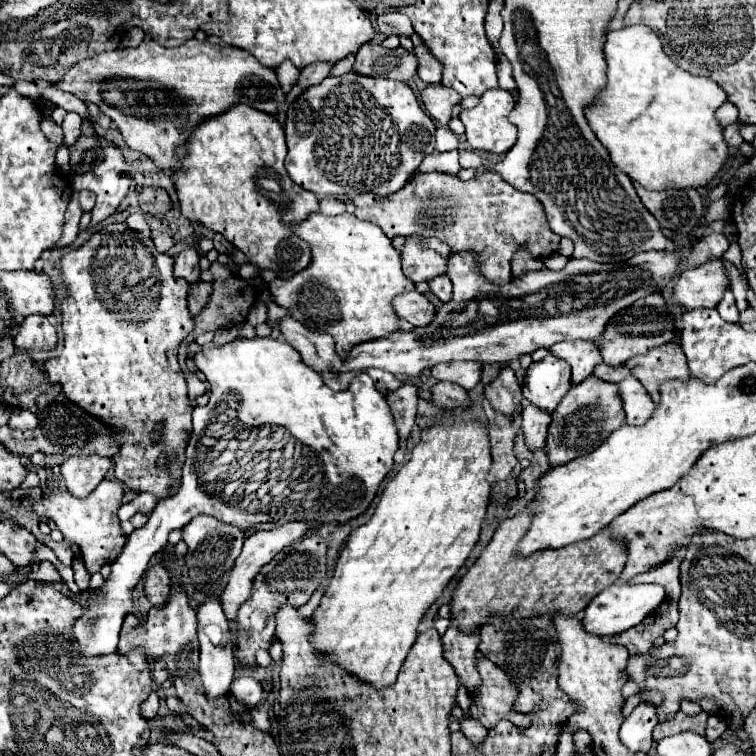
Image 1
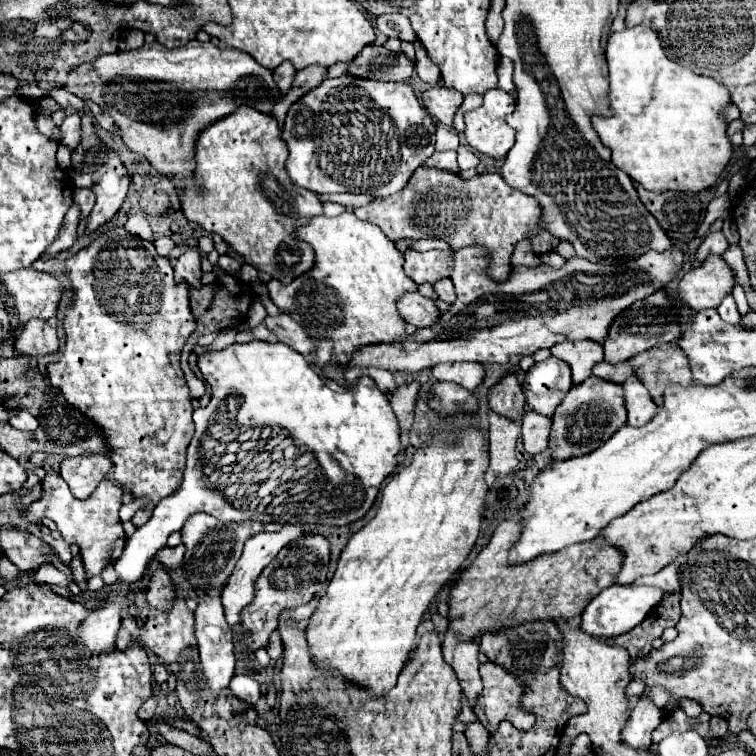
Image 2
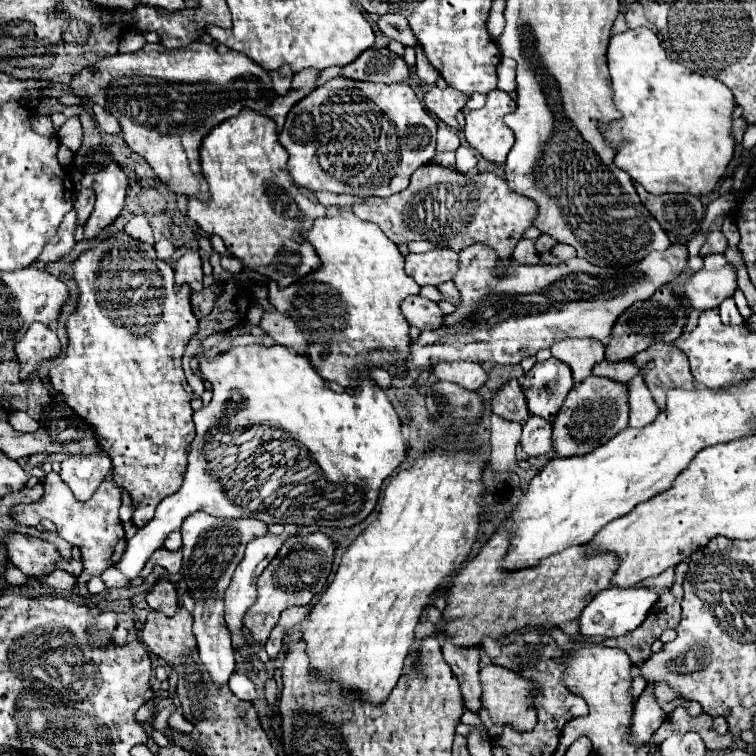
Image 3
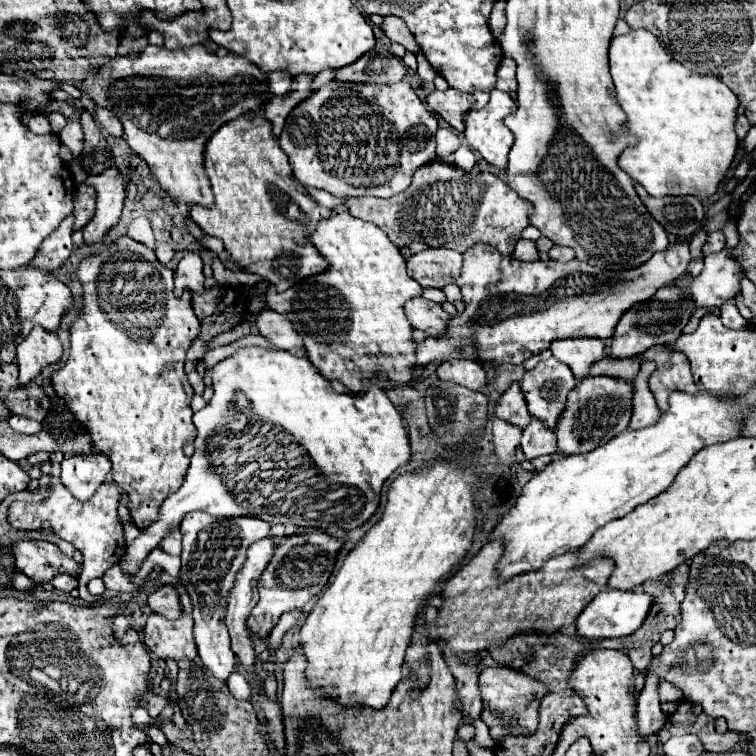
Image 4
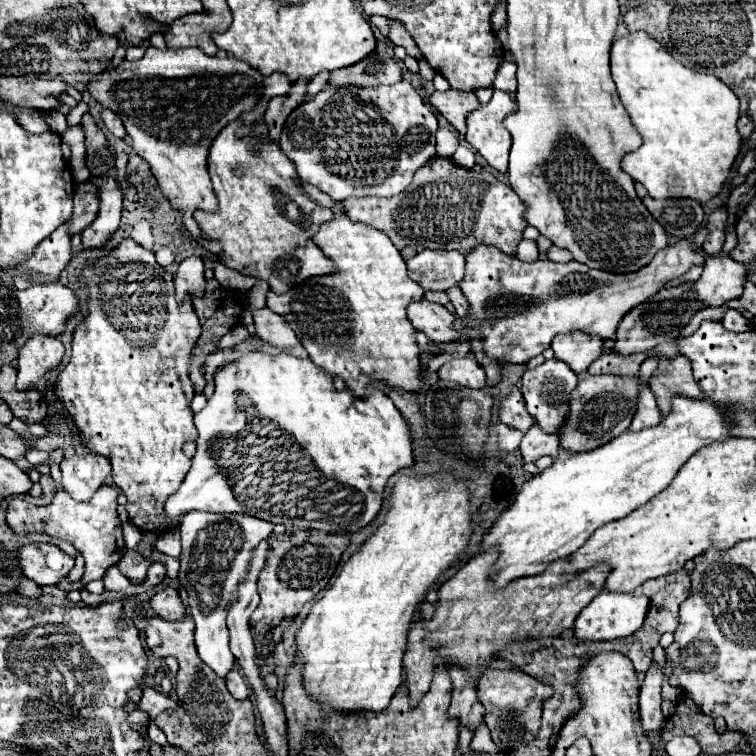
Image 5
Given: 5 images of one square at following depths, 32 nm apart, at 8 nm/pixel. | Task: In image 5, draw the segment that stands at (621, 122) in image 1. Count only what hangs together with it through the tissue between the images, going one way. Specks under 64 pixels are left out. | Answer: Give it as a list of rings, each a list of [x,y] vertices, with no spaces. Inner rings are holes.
[[[630,32],[614,40],[610,66],[620,102],[642,136],[642,146],[624,154],[622,170],[640,182],[652,198],[688,196],[708,202],[716,196],[742,144],[736,130],[738,96],[716,76],[682,66],[648,32]]]

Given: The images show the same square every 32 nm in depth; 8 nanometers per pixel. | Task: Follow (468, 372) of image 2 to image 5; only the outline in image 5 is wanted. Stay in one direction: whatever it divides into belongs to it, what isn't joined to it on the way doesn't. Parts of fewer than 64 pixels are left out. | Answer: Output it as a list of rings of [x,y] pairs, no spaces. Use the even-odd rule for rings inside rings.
[[[472,356],[448,360],[438,370],[438,378],[450,380],[450,382],[456,382],[460,386],[474,388],[474,390],[486,386],[486,372],[484,372],[484,368],[480,368],[480,364],[476,364],[476,360]]]

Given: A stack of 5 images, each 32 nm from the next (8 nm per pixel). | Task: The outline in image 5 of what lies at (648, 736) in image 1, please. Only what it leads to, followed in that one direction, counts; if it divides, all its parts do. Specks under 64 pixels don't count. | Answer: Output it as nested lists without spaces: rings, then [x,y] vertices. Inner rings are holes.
[[[652,664],[646,672],[646,680],[640,688],[640,726],[644,730],[644,734],[650,732],[658,732],[664,728],[664,714],[660,710],[660,688],[664,682],[664,674],[660,672],[660,668],[656,664]]]

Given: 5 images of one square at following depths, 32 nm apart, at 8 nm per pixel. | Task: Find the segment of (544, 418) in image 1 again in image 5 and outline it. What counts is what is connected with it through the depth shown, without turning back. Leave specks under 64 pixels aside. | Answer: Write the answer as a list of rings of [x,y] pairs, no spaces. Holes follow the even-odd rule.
[[[532,424],[532,428],[528,428],[528,432],[522,436],[522,444],[520,444],[520,452],[524,456],[524,462],[534,462],[540,456],[558,456],[560,446],[558,446],[558,436],[556,434],[548,434],[540,428],[540,424]]]

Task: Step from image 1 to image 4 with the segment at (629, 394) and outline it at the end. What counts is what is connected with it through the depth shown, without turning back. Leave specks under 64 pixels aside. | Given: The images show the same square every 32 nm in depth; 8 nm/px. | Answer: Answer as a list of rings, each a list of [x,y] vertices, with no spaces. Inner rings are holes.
[[[640,370],[640,374],[632,380],[634,396],[632,396],[632,418],[630,428],[646,428],[660,418],[660,408],[654,402],[652,392],[648,390],[648,370]]]

